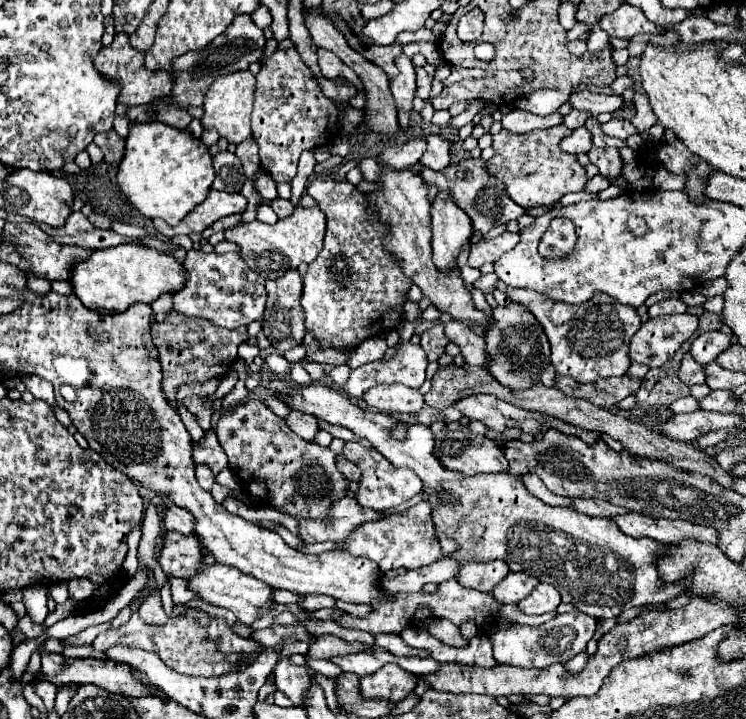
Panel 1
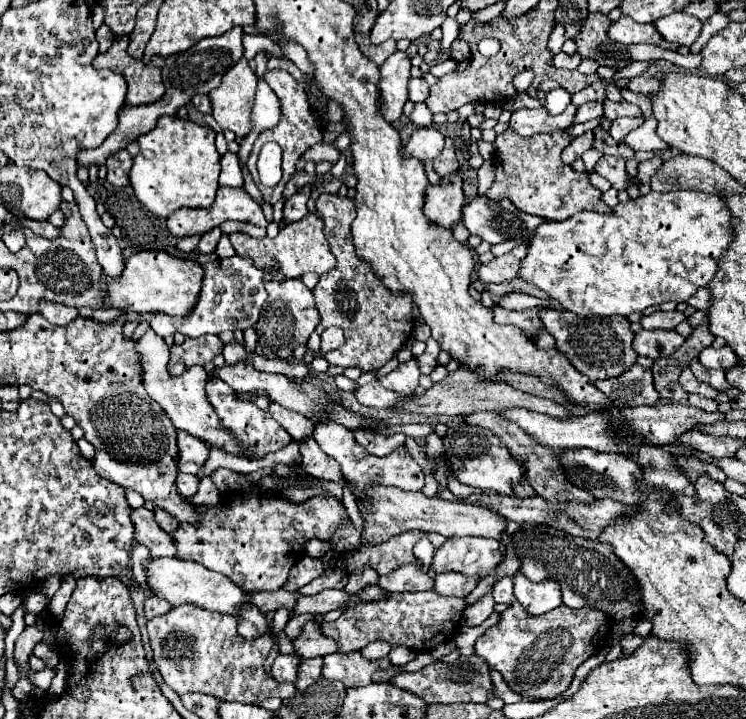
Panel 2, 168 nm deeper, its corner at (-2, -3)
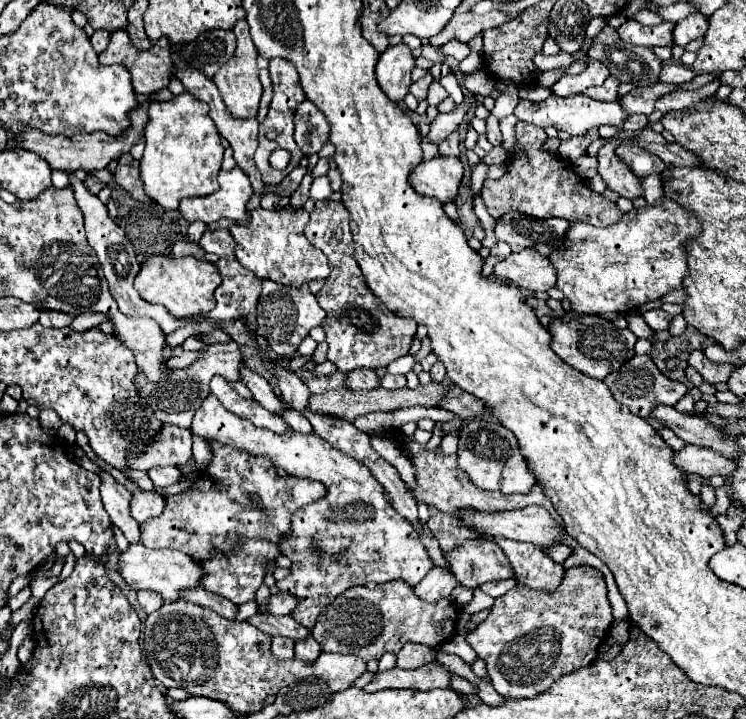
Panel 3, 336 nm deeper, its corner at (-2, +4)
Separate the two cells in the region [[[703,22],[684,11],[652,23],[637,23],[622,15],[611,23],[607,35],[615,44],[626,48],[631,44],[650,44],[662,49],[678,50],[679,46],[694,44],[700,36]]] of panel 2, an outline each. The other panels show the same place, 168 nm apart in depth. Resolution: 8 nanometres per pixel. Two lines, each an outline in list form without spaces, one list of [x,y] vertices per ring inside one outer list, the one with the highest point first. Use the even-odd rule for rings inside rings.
[[[680,11],[676,15],[658,19],[653,25],[664,40],[678,44],[678,46],[691,47],[700,36],[703,22]]]
[[[622,15],[611,23],[607,35],[611,41],[624,48],[631,44],[650,44],[668,50],[678,50],[679,47],[678,44],[664,40],[652,23],[637,23],[628,15]]]

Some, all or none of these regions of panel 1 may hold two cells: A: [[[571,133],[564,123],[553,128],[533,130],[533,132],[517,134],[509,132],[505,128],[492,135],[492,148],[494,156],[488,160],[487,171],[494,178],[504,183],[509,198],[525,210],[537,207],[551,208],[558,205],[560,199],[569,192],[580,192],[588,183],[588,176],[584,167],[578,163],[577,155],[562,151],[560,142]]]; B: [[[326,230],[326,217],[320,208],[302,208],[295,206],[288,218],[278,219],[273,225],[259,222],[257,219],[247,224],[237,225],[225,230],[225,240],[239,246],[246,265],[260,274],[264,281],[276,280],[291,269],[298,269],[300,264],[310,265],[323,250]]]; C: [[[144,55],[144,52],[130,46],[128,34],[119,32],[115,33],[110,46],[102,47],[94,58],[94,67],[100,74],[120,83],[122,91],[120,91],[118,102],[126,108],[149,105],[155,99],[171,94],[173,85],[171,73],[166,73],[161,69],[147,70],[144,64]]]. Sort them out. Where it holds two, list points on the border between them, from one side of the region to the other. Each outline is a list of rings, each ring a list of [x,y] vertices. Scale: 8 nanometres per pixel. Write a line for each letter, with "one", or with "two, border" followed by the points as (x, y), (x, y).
A: one
B: one
C: one

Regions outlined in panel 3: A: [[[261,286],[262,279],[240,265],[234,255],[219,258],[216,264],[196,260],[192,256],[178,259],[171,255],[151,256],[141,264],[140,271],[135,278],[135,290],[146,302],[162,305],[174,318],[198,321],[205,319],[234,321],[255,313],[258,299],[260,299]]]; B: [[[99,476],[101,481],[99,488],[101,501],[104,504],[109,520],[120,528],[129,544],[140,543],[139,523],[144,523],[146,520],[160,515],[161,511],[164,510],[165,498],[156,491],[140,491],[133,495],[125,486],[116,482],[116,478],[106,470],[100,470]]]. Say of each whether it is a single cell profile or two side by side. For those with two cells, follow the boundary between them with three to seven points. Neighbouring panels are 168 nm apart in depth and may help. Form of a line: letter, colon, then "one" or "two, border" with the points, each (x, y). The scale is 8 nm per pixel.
A: two, border (215, 264), (221, 277), (213, 291), (215, 306), (206, 313), (199, 314), (196, 319)
B: two, border (133, 495), (128, 501), (128, 513), (139, 522)

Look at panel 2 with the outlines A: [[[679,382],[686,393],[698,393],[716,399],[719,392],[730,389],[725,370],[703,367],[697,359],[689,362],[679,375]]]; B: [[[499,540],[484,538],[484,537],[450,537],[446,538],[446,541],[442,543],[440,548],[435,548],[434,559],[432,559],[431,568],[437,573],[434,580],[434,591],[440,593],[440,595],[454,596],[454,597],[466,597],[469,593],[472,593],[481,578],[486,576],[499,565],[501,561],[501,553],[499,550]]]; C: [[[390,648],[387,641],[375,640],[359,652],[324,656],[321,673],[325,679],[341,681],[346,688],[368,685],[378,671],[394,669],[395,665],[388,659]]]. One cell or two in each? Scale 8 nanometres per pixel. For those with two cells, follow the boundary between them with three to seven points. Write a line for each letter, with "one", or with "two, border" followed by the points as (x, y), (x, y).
A: two, border (689, 365), (688, 368), (700, 381), (710, 384), (719, 391)
B: two, border (437, 574), (446, 571), (457, 571), (480, 578)
C: two, border (359, 651), (368, 659), (387, 656)

